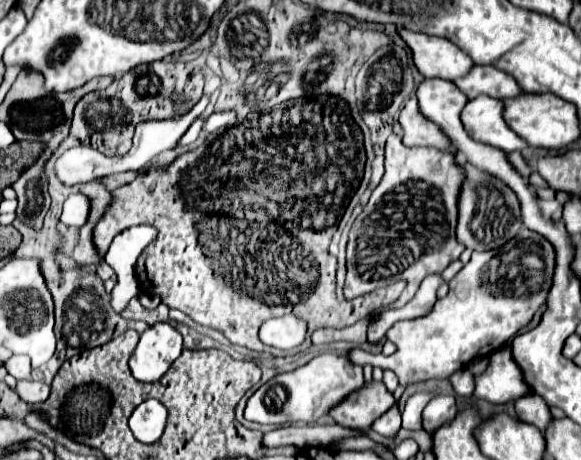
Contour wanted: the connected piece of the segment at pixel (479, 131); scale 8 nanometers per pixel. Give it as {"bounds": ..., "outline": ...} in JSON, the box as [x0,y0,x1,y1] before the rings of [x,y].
{"bounds":[461,96,529,154],"outline":[[[477,96],[467,102],[461,112],[461,120],[469,136],[477,142],[495,146],[507,154],[515,150],[523,150],[529,144],[517,136],[503,118],[505,104],[501,100],[493,100],[489,96]]]}

